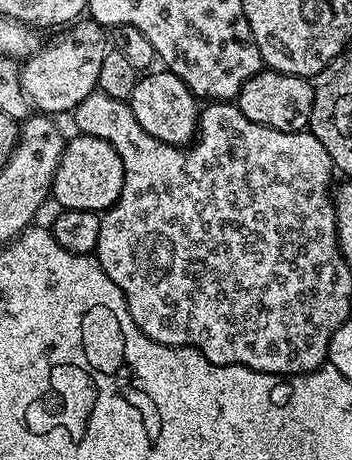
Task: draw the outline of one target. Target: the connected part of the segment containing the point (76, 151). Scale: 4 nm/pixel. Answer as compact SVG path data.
M79 134L65 141L62 157L58 163L58 169L54 175L54 187L52 189L52 200L59 205L59 209L65 210L88 210L99 214L111 208L118 203L118 195L122 192L122 183L124 182L124 166L120 162L120 154L112 150L108 142L104 142L98 136L83 136Z

